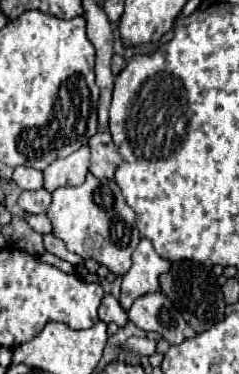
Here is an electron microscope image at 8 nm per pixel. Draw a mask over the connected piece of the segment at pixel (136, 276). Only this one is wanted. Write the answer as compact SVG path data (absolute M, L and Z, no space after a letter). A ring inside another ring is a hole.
M143 238L133 252L133 266L123 276L121 282L121 300L119 300L121 306L129 310L135 298L147 292L157 292L159 276L167 274L169 270L171 270L171 262L159 256L152 243L147 238Z

